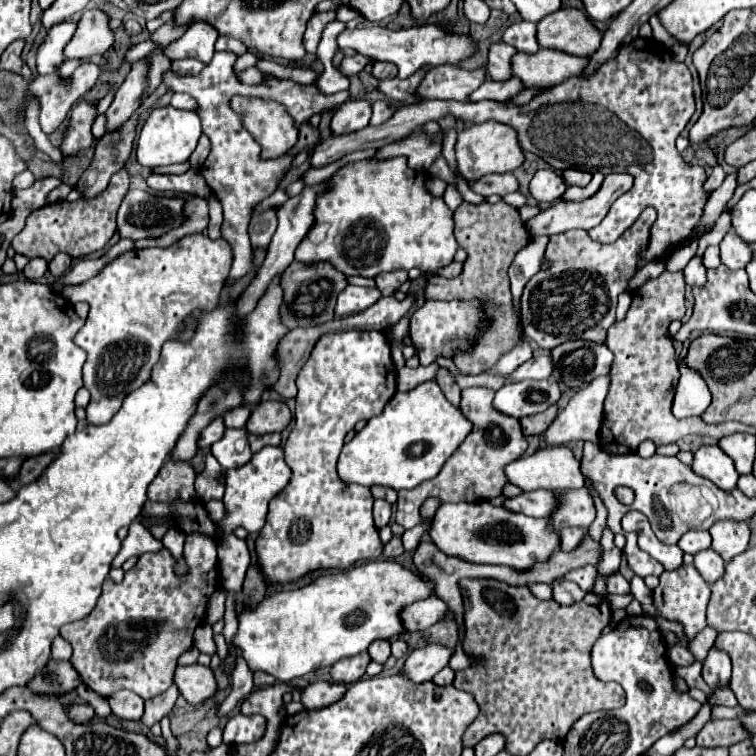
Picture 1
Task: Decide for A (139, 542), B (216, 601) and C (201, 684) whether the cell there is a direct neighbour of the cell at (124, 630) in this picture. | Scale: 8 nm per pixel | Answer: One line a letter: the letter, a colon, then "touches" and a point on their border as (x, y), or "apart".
A: touches (151, 552)
B: touches (207, 602)
C: touches (173, 675)

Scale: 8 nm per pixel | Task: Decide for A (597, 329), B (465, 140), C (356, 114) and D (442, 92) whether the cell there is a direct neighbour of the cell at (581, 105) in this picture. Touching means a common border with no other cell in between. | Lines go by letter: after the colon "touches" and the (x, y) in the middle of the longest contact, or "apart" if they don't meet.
A: touches (628, 228)
B: touches (503, 124)
C: touches (349, 133)
D: touches (444, 99)

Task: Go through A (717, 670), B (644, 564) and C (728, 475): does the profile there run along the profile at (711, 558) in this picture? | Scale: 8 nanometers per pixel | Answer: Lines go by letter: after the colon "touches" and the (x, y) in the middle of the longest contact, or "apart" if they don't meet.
A: apart
B: apart
C: apart

